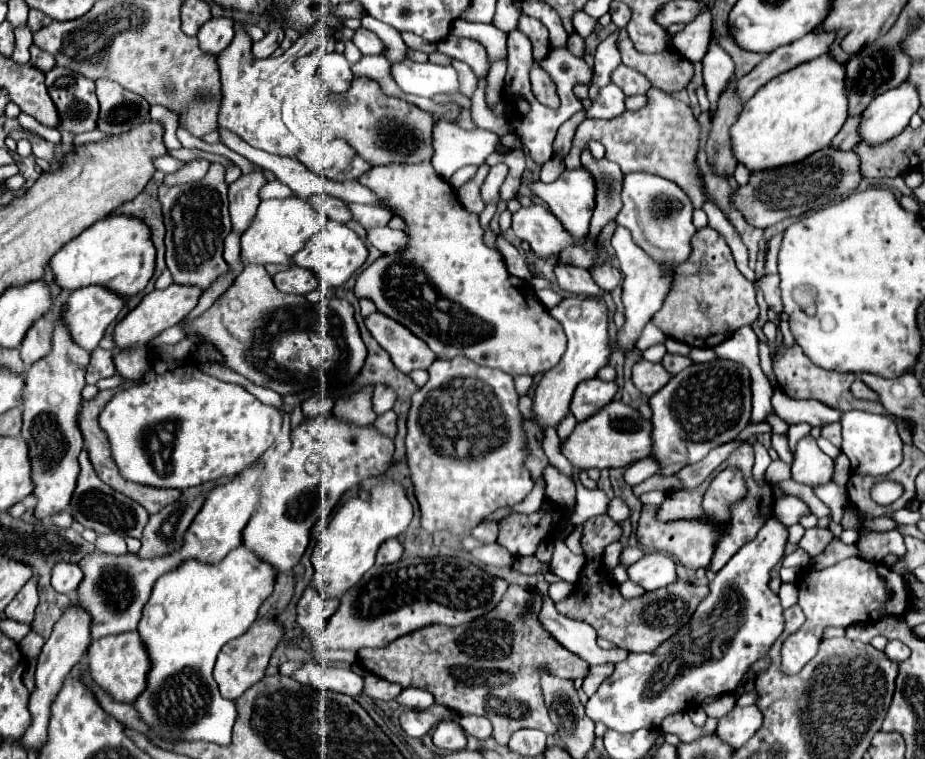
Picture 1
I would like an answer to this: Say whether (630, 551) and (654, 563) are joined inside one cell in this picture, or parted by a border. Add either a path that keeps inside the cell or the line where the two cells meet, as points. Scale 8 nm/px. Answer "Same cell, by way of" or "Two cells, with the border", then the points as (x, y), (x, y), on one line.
Two cells, with the border (627, 567), (632, 566), (635, 562), (641, 560), (643, 556), (646, 556), (647, 552)

